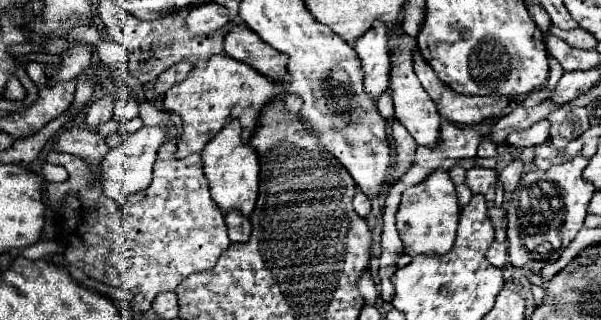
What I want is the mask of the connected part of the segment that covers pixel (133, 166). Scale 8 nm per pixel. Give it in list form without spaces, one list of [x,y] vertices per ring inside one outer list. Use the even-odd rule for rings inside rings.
[[[143,126],[141,130],[137,130],[129,138],[125,138],[117,148],[109,150],[101,162],[103,194],[107,194],[109,198],[113,198],[115,202],[119,202],[123,206],[131,194],[149,188],[151,178],[153,178],[153,164],[157,158],[157,150],[163,144],[165,136],[167,136],[167,132],[161,126],[153,126],[153,128]]]

